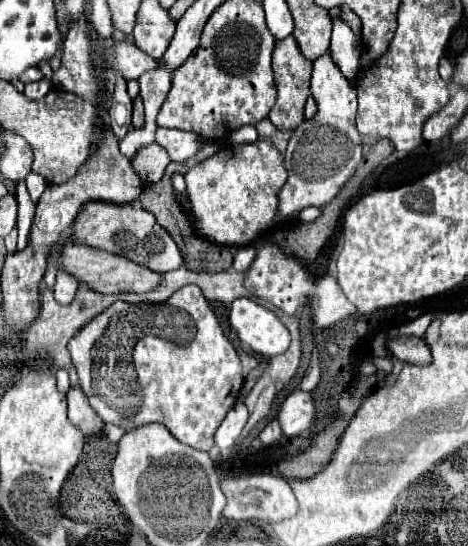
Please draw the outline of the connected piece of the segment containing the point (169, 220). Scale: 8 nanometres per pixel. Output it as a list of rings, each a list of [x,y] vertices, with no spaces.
[[[210,142],[210,144],[204,144],[204,146],[202,146],[192,158],[188,158],[188,160],[184,160],[184,162],[170,162],[168,168],[166,168],[166,172],[164,172],[164,176],[162,176],[162,180],[160,180],[160,182],[152,182],[152,184],[144,184],[142,194],[140,194],[140,198],[138,198],[140,204],[142,204],[142,208],[148,210],[148,212],[152,212],[152,214],[156,216],[156,220],[162,224],[162,228],[174,238],[174,242],[178,244],[178,248],[180,248],[180,252],[182,252],[182,256],[184,256],[184,262],[186,262],[186,266],[188,266],[190,270],[212,270],[212,272],[216,272],[216,270],[222,266],[222,262],[224,262],[224,258],[222,258],[224,252],[216,250],[216,248],[222,248],[222,246],[218,246],[216,242],[210,242],[210,240],[202,238],[200,234],[196,234],[196,228],[194,228],[192,220],[184,214],[182,206],[176,202],[174,188],[172,188],[172,174],[184,174],[190,166],[200,164],[200,162],[206,160],[208,156],[214,156],[216,152],[220,152],[222,148],[224,148],[224,146],[218,144],[218,142],[214,142],[214,144]]]

